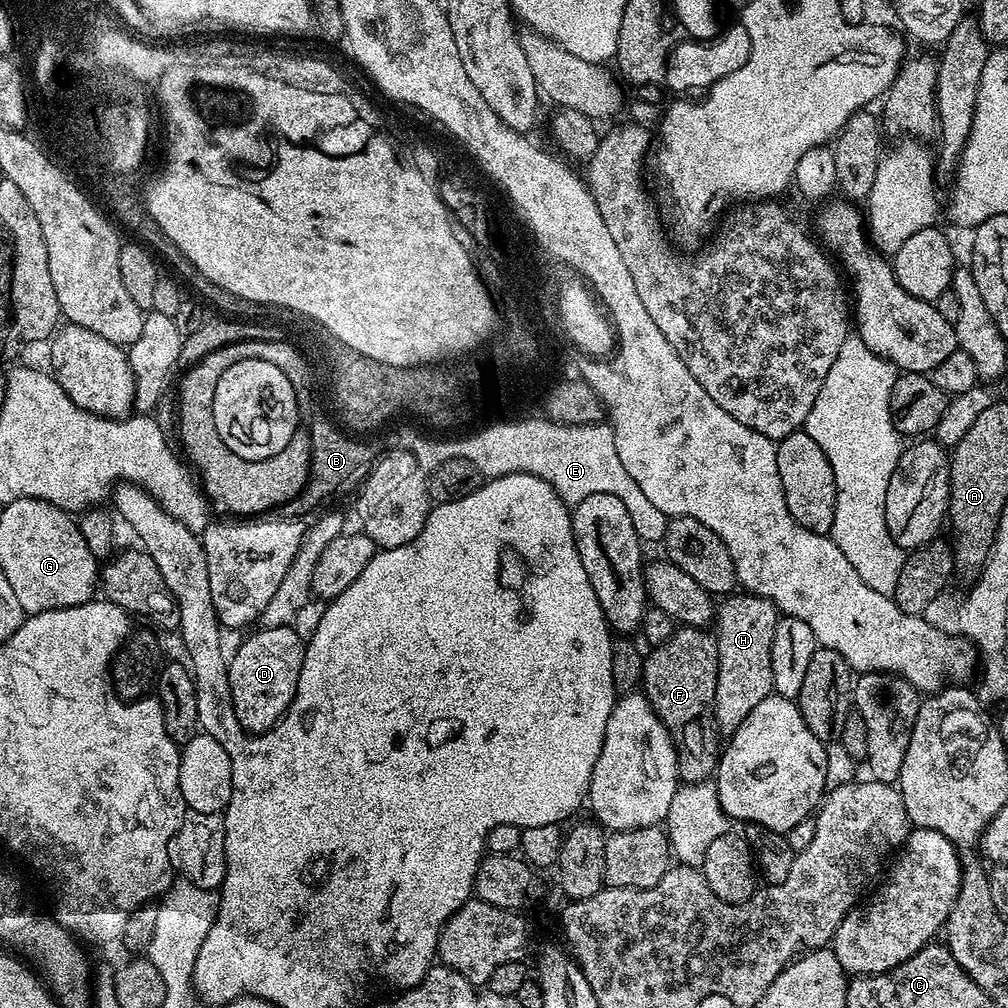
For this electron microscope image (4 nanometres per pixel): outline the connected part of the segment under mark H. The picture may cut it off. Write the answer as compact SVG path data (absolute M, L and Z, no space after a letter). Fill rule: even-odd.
M729 594L719 601L714 612L714 635L718 646L718 686L714 690L714 718L721 737L731 736L742 722L746 722L746 714L762 702L762 698L773 695L772 667L770 666L770 646L774 646L774 630L778 613L776 607L766 598L751 594Z

